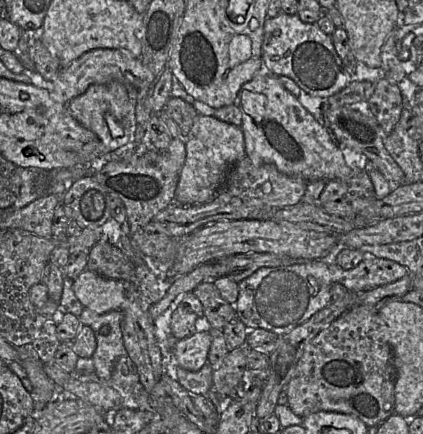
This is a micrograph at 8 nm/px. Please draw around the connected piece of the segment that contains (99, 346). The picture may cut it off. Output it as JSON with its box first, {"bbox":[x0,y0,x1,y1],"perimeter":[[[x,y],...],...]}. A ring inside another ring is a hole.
{"bbox":[78,308,128,382],"perimeter":[[[84,308],[78,318],[82,325],[89,326],[95,333],[96,349],[91,357],[94,372],[100,381],[107,382],[111,378],[118,358],[128,355],[122,334],[123,314],[121,310],[97,314]],[[104,325],[109,327],[109,332],[106,335],[101,335],[99,330]]]}

